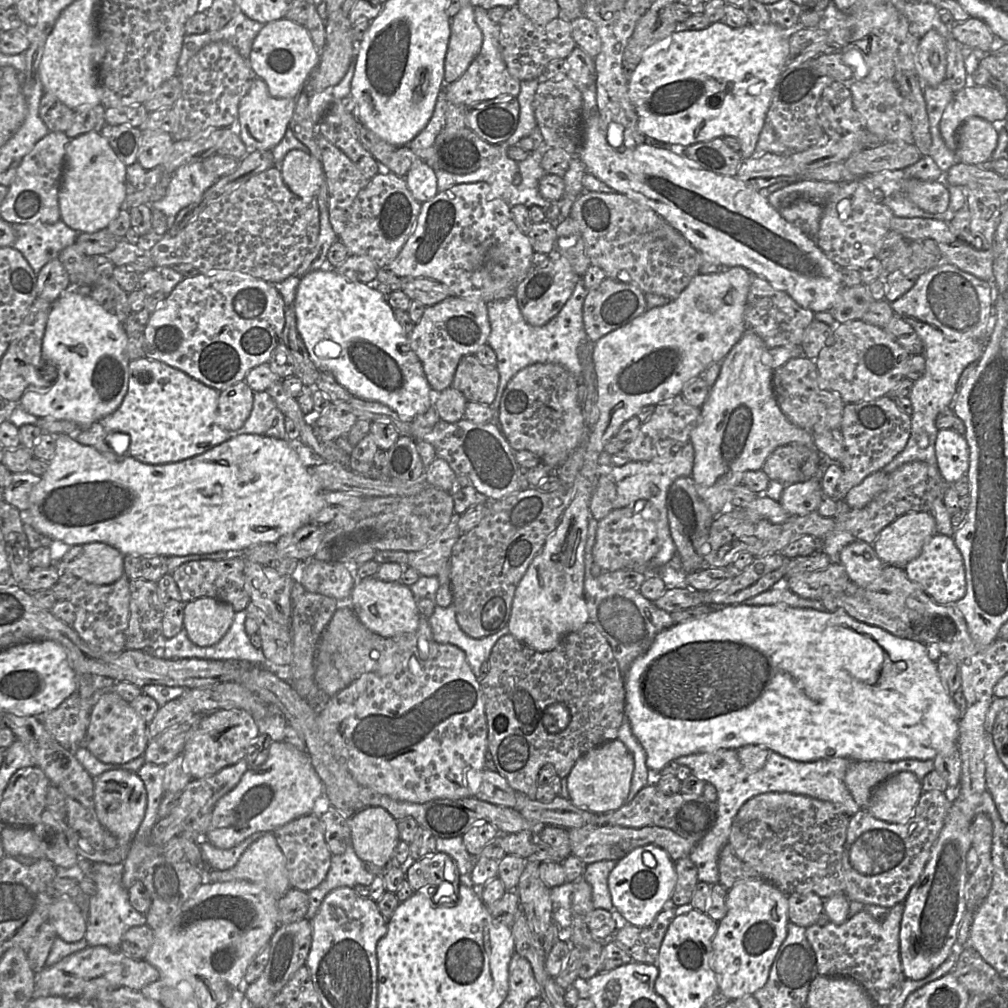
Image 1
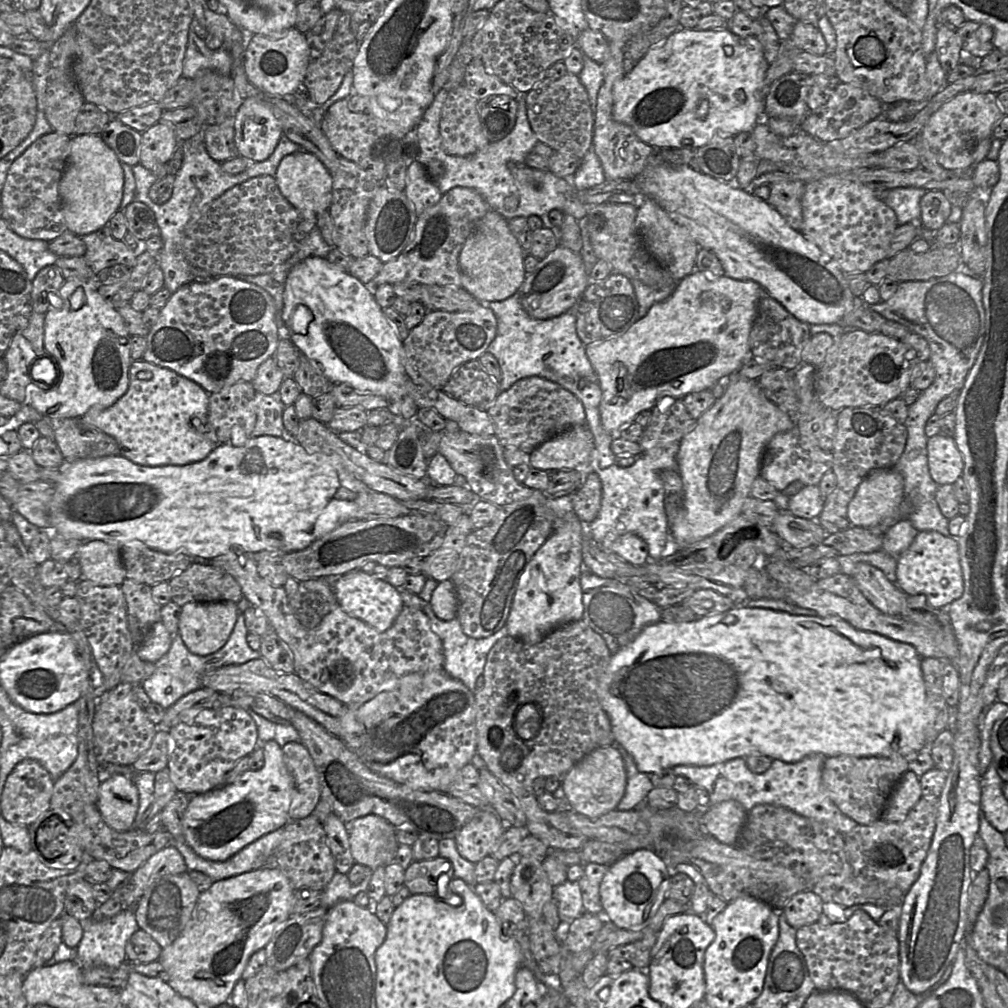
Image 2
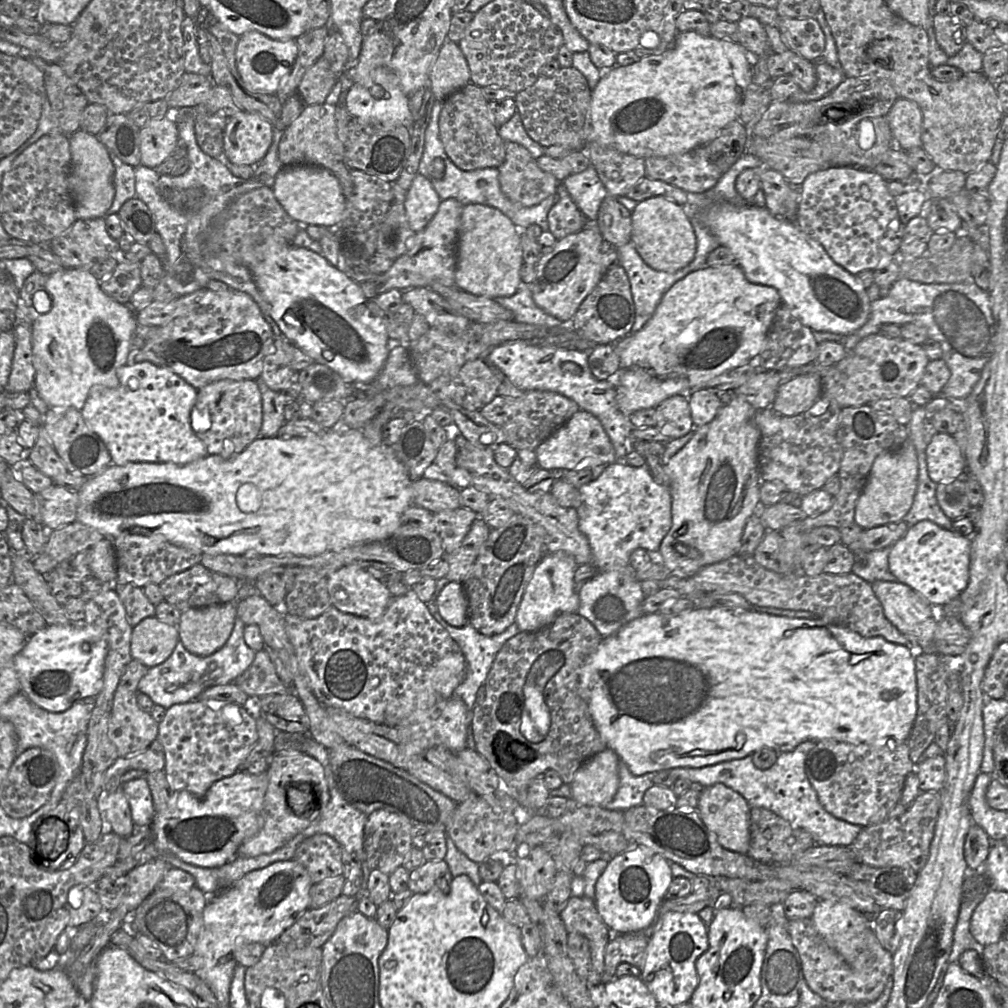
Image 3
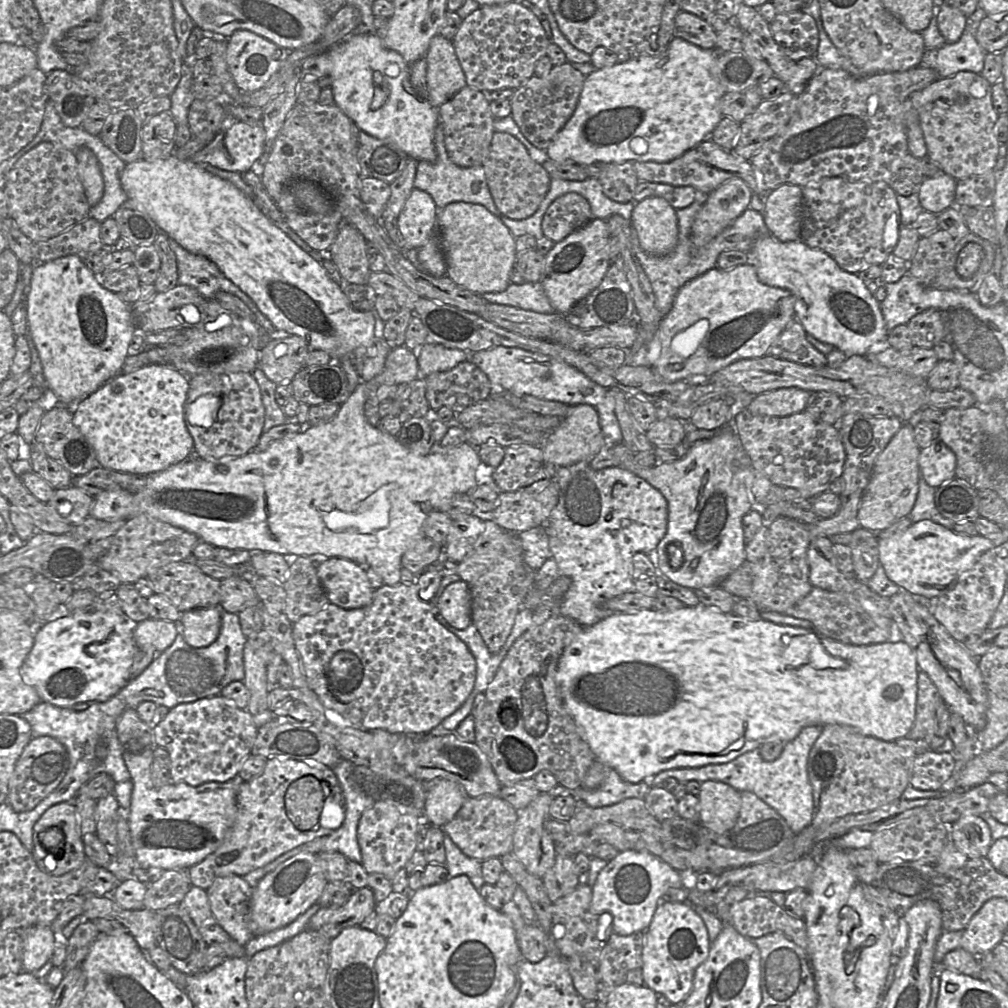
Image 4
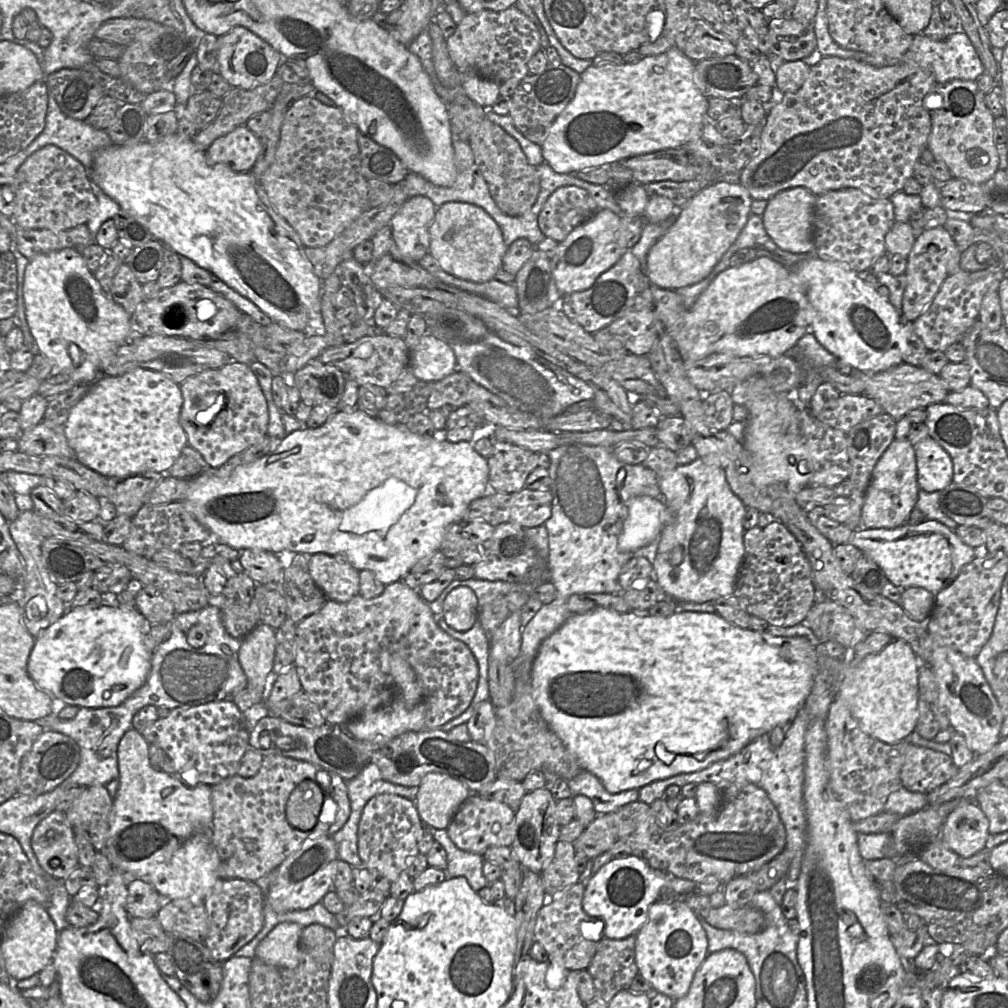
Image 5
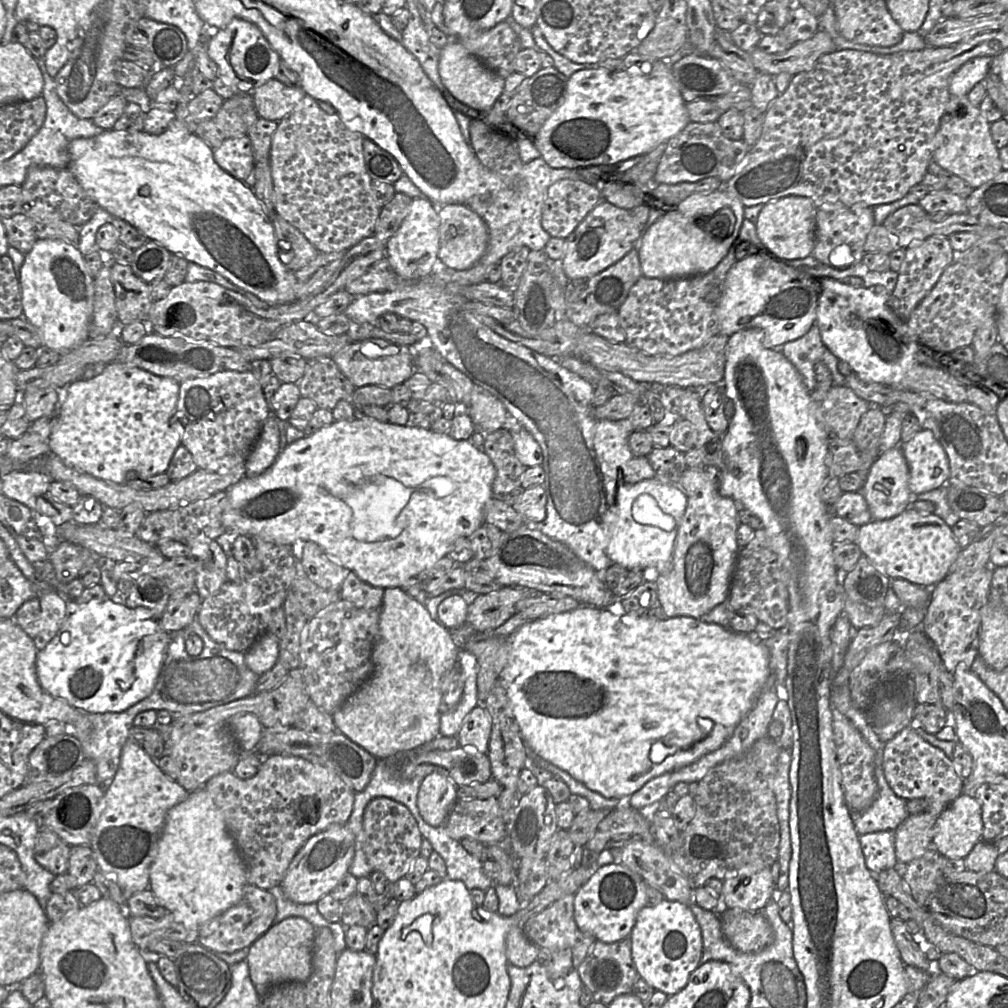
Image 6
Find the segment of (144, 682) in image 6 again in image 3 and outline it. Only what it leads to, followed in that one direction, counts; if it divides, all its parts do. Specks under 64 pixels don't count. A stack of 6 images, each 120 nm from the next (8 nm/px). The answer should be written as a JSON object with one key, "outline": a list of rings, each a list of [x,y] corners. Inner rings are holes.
{"outline":[[[86,623],[47,625],[29,636],[14,658],[21,692],[49,712],[64,712],[76,701],[95,698],[103,686],[108,643],[100,628]]]}

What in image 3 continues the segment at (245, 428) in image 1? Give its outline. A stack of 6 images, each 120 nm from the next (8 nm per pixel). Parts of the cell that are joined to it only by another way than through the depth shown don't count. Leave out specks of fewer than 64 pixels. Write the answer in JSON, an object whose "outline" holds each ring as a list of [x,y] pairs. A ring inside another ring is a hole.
{"outline":[[[261,377],[255,380],[262,400],[262,426],[259,438],[271,438],[278,434],[280,428],[286,422],[284,407],[287,402],[279,392],[271,390]]]}

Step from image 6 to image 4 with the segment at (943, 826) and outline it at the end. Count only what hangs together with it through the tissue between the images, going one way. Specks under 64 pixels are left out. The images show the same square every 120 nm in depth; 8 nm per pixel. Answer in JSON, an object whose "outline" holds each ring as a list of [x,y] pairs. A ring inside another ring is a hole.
{"outline":[[[964,815],[950,826],[950,839],[969,859],[987,857],[992,845],[991,830],[978,815]]]}

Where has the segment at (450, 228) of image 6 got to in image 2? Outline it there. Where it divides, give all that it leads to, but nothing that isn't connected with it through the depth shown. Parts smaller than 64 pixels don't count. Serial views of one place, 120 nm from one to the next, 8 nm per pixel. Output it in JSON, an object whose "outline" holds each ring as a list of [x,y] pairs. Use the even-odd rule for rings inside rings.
{"outline":[[[491,209],[480,219],[461,249],[461,287],[480,303],[503,301],[514,295],[522,286],[527,275],[524,269],[526,255],[512,234],[508,220]]]}

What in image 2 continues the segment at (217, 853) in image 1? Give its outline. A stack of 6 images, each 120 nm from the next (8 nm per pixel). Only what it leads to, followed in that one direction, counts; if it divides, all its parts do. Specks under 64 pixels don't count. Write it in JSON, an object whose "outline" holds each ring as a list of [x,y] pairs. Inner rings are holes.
{"outline":[[[289,823],[260,837],[222,862],[202,858],[187,843],[180,843],[173,836],[170,839],[169,846],[180,852],[188,870],[202,872],[216,882],[262,867],[277,867],[275,851],[283,840],[287,825]]]}

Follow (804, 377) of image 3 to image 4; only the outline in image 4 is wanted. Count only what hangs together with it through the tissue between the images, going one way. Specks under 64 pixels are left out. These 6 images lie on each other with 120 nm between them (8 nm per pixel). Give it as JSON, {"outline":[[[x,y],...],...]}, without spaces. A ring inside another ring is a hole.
{"outline":[[[797,387],[780,388],[755,396],[746,408],[752,414],[788,416],[804,411],[810,394]]]}

